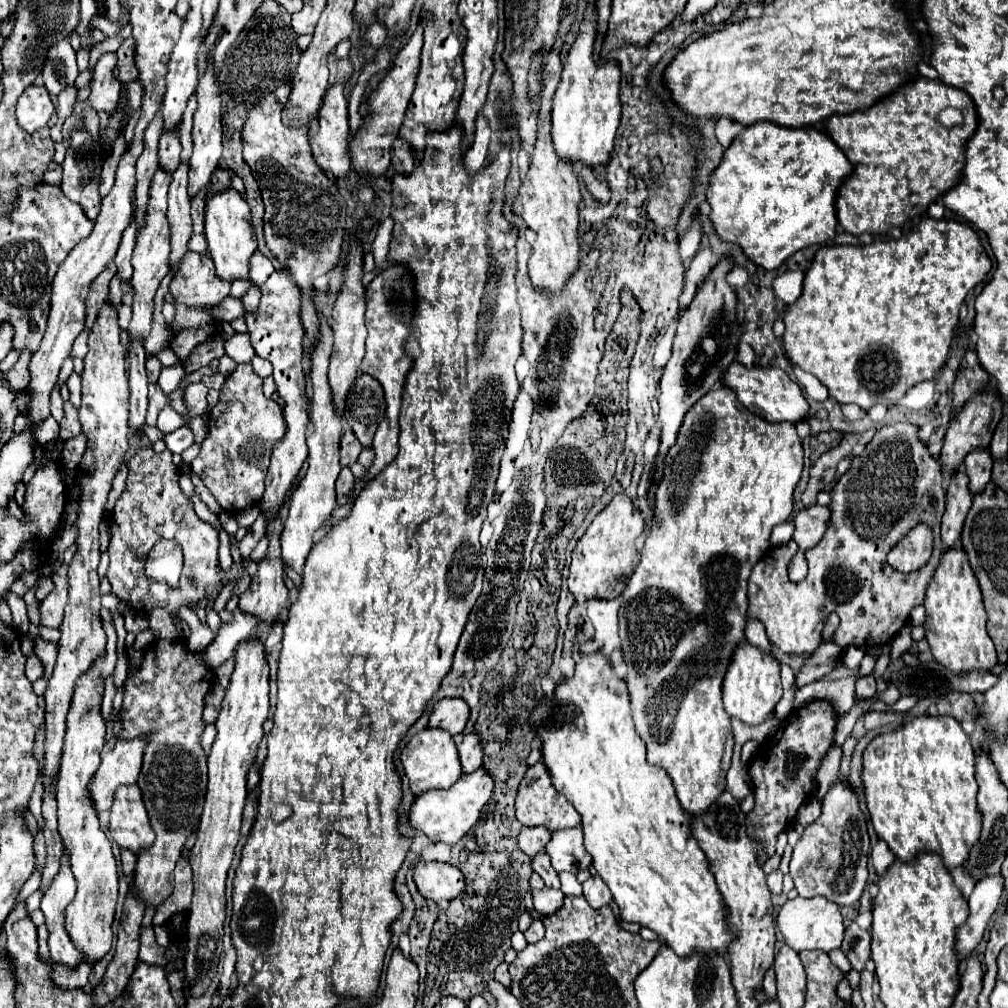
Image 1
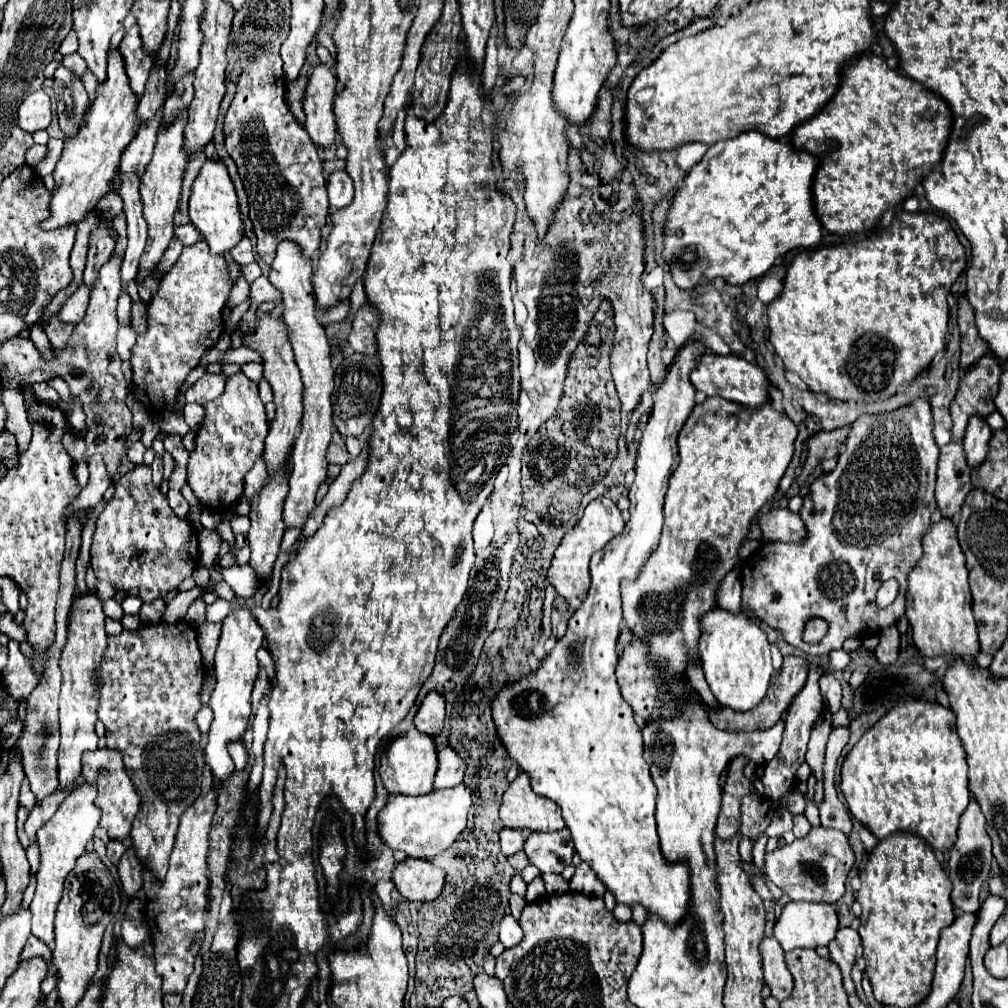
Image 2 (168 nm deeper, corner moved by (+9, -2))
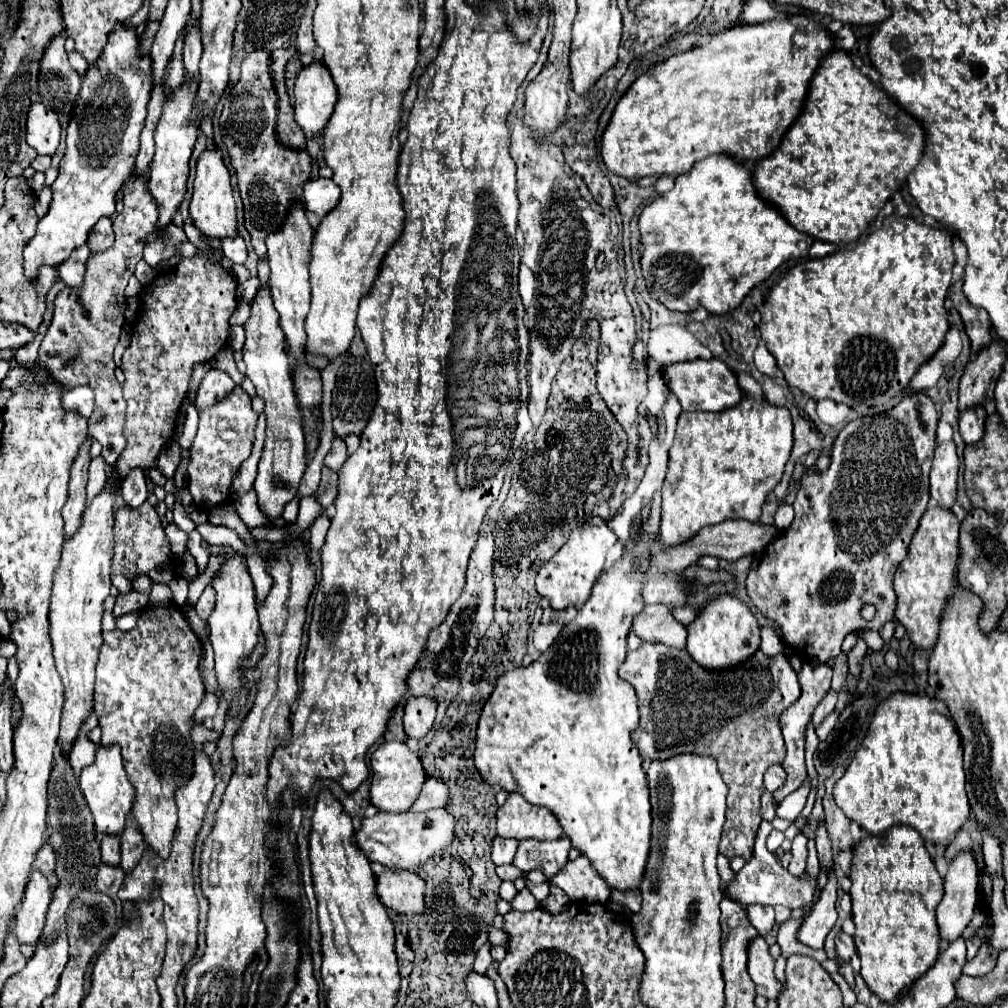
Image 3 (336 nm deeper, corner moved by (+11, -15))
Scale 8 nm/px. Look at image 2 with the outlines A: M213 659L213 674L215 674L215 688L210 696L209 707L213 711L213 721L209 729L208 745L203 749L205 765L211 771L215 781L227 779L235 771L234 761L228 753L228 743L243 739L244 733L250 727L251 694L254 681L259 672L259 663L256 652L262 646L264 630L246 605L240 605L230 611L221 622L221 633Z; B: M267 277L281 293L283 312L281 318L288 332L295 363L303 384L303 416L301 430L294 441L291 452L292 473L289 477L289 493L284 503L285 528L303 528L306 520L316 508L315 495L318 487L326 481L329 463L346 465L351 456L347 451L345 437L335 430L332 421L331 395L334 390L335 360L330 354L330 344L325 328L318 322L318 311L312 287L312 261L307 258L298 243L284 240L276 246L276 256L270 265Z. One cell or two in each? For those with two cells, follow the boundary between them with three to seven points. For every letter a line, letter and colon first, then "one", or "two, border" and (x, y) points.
A: one
B: two, border (334, 429), (330, 435), (329, 445), (325, 452), (325, 458), (328, 463)

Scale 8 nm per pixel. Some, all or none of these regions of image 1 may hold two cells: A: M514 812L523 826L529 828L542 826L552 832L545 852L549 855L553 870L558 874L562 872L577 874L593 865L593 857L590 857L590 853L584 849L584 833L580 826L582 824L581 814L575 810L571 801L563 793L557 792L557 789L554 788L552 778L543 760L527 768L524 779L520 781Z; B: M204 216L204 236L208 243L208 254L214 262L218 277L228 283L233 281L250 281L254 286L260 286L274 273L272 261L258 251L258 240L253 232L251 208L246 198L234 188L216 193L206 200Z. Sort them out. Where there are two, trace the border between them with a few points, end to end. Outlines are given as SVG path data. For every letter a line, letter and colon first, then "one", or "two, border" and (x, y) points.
A: two, border (579, 826), (561, 828), (552, 832)
B: two, border (257, 251), (248, 259), (248, 276), (250, 280)

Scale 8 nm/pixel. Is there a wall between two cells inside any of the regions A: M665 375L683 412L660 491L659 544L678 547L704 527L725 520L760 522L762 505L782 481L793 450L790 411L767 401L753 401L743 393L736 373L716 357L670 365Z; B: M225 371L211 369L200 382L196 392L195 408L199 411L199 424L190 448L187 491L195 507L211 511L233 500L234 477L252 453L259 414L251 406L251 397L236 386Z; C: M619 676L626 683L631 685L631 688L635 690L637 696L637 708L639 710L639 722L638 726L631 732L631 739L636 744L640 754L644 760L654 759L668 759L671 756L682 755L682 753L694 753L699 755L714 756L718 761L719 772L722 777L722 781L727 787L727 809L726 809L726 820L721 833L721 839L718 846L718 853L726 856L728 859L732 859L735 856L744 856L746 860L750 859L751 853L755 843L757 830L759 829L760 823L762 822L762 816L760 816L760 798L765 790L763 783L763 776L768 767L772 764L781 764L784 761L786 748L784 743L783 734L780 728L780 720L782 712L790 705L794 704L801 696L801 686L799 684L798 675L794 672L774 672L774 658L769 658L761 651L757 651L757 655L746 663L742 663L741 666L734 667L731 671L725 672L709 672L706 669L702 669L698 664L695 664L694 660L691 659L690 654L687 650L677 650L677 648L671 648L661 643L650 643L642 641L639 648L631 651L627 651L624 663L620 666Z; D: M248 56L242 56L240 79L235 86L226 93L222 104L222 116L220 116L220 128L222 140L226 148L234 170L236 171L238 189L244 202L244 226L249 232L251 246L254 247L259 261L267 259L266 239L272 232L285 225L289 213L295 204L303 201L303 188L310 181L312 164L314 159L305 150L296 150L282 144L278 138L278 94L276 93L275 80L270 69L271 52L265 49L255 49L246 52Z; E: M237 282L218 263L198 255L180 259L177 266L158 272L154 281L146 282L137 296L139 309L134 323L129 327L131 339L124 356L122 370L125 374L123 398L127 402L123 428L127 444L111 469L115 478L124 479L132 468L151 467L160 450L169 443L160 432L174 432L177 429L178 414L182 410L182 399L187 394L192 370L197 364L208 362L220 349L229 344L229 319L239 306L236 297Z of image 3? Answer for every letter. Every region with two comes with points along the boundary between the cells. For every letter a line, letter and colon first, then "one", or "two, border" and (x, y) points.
A: two, border (745, 395), (738, 403), (719, 411), (683, 411)
B: two, border (236, 386), (222, 399), (198, 410)
C: one
D: one
E: one

